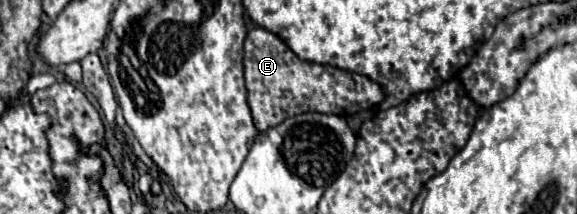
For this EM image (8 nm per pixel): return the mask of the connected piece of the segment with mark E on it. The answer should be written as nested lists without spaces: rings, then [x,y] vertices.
[[[254,27],[246,35],[244,71],[246,71],[248,105],[252,109],[252,117],[258,131],[276,127],[288,115],[294,117],[304,111],[346,115],[346,113],[358,113],[358,109],[370,109],[382,101],[380,87],[368,77],[342,71],[332,65],[302,61],[278,35],[262,27]]]

